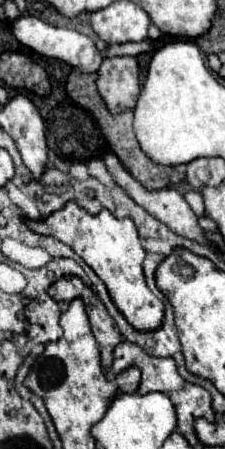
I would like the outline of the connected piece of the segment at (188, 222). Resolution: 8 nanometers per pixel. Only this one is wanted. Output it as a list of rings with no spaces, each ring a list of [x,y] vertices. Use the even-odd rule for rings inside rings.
[[[112,152],[104,154],[104,162],[106,162],[110,174],[114,174],[114,180],[116,180],[144,210],[148,210],[154,218],[158,218],[158,220],[164,222],[172,232],[176,232],[176,234],[180,234],[180,236],[184,236],[184,238],[194,238],[194,240],[198,240],[198,242],[206,242],[206,244],[208,244],[208,240],[206,240],[206,236],[204,236],[204,230],[198,226],[198,218],[194,216],[192,208],[188,206],[188,202],[184,200],[184,196],[182,196],[180,192],[176,192],[176,190],[152,190],[152,192],[150,192],[150,190],[146,190],[138,180],[134,180],[134,178],[122,168],[120,160],[118,160]]]

